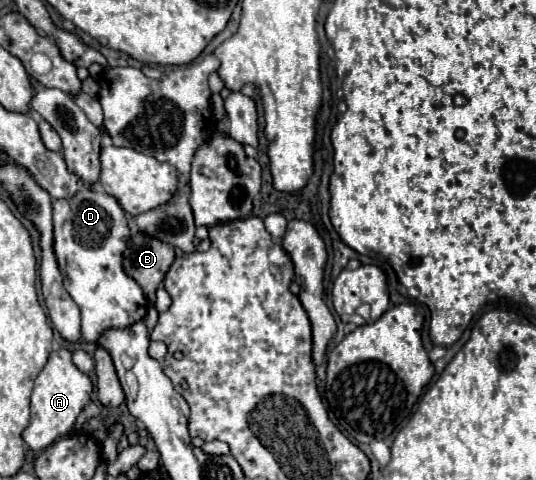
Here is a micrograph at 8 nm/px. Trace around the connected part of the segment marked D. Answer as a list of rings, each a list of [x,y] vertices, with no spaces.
[[[80,190],[80,194],[74,194],[72,198],[66,200],[54,200],[52,202],[54,210],[54,254],[60,266],[64,280],[64,288],[72,296],[72,300],[78,304],[82,312],[82,336],[86,342],[96,342],[106,330],[112,328],[128,328],[140,320],[144,320],[148,312],[148,302],[122,270],[122,252],[124,252],[124,238],[128,238],[128,222],[124,216],[122,206],[118,200],[106,192],[92,192],[92,190]]]

